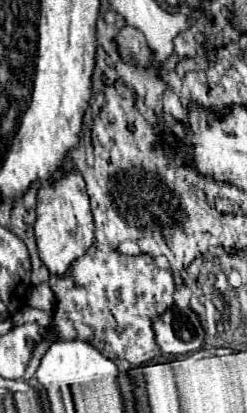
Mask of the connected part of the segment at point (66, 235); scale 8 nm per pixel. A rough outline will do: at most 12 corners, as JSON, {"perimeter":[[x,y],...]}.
{"perimeter":[[83,178],[39,190],[35,238],[49,274],[93,244]]}

